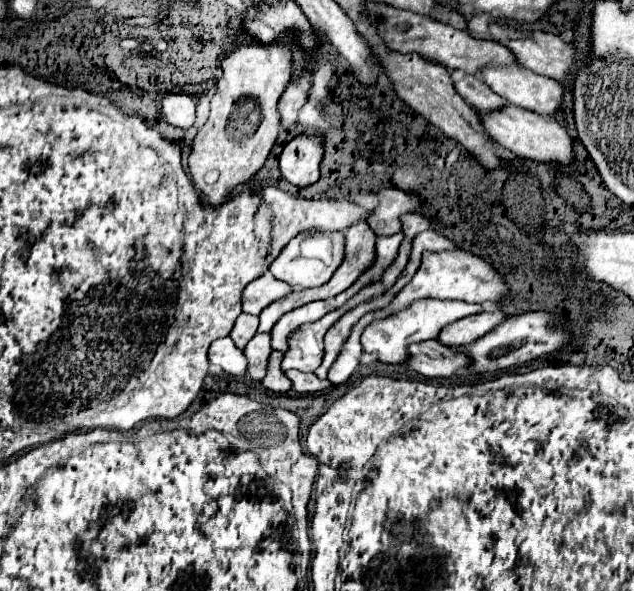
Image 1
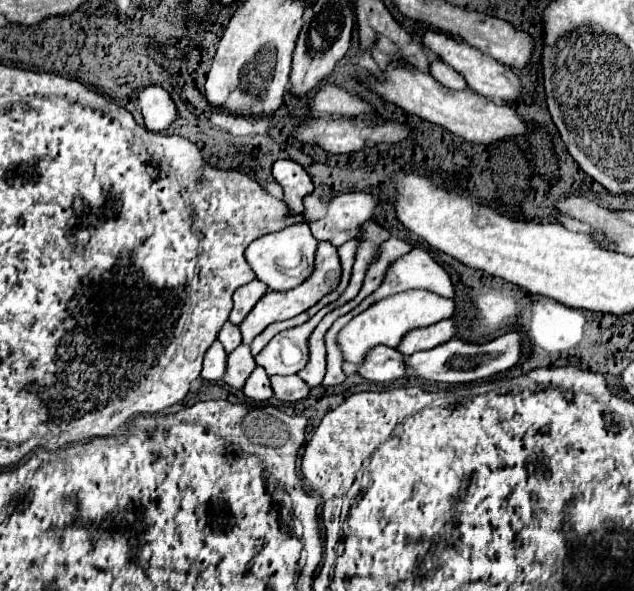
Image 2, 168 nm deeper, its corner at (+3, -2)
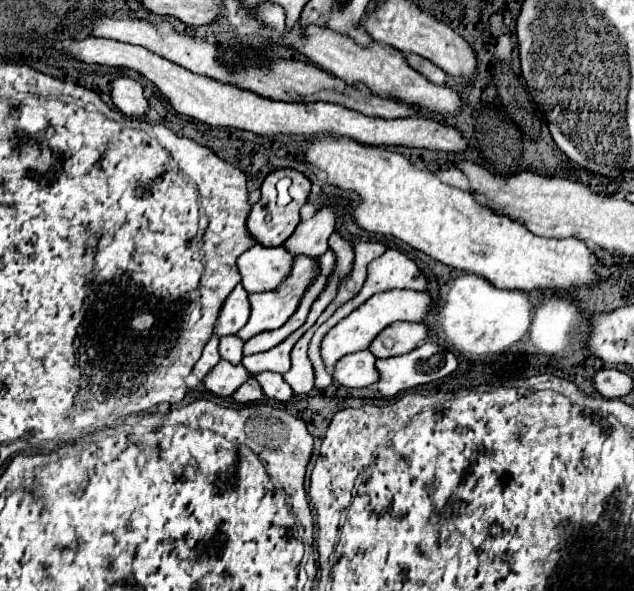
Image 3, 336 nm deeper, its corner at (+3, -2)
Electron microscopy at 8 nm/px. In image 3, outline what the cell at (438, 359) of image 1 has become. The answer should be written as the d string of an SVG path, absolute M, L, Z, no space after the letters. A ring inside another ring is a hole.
M368 349L354 355L346 355L334 365L332 377L344 387L368 387L378 381L378 371L374 367L376 359Z

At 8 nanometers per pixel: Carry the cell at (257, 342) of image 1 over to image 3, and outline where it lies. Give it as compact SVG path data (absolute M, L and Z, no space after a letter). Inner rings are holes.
M220 359L220 363L204 377L204 385L218 397L230 397L248 377L250 373L242 369L242 365L234 367L232 363Z

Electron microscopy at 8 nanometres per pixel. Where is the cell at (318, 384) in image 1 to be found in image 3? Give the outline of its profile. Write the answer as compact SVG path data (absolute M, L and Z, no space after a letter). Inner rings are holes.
M262 371L262 373L256 373L252 377L258 381L258 385L262 387L262 391L264 391L266 397L276 399L276 401L288 401L292 397L290 385L284 383L282 375L270 373L270 371Z

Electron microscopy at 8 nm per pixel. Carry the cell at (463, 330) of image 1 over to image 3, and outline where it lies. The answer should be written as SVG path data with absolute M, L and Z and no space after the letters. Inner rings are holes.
M392 323L370 343L370 351L376 359L408 353L422 345L428 337L428 329L422 323Z

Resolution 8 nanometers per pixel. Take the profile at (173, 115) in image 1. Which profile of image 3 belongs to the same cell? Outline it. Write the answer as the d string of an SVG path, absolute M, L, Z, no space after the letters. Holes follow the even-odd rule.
M118 77L110 83L112 103L130 117L142 117L148 111L148 101L144 97L144 89L138 81L130 77Z

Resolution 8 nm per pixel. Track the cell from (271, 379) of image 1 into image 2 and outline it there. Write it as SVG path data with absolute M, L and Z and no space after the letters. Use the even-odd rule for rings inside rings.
M256 367L252 371L252 375L248 377L242 391L246 397L250 397L254 401L268 401L274 395L272 387L270 387L270 377L266 375L266 371L262 367Z

